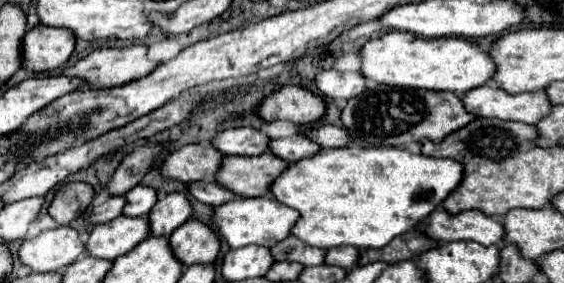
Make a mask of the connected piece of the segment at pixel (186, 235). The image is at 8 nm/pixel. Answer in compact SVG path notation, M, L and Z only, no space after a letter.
M189 219L175 229L169 237L169 245L173 255L185 267L209 265L219 253L219 239L215 231L195 219Z

